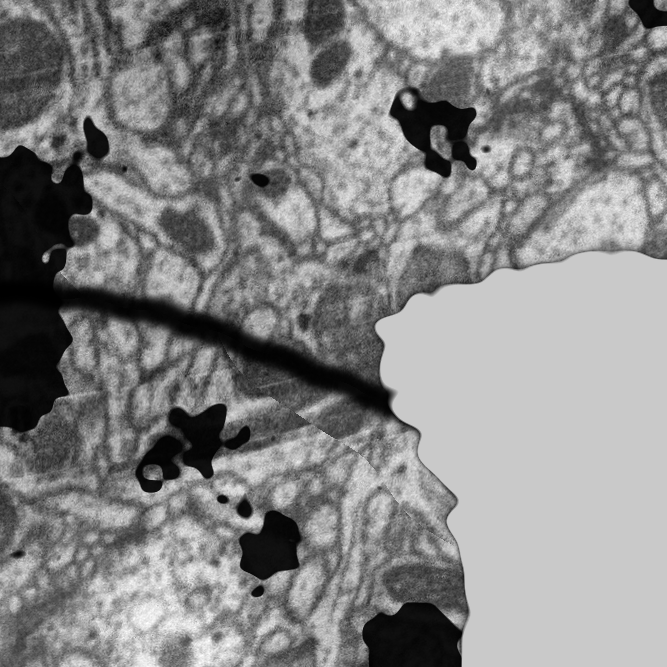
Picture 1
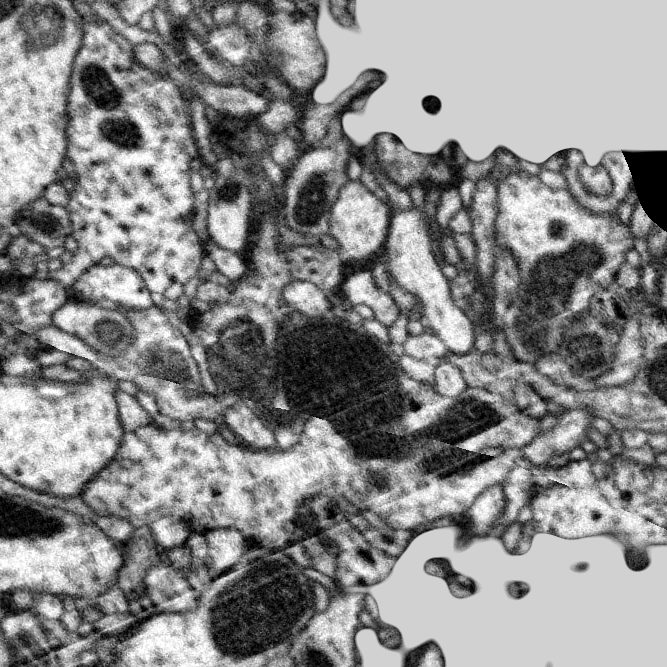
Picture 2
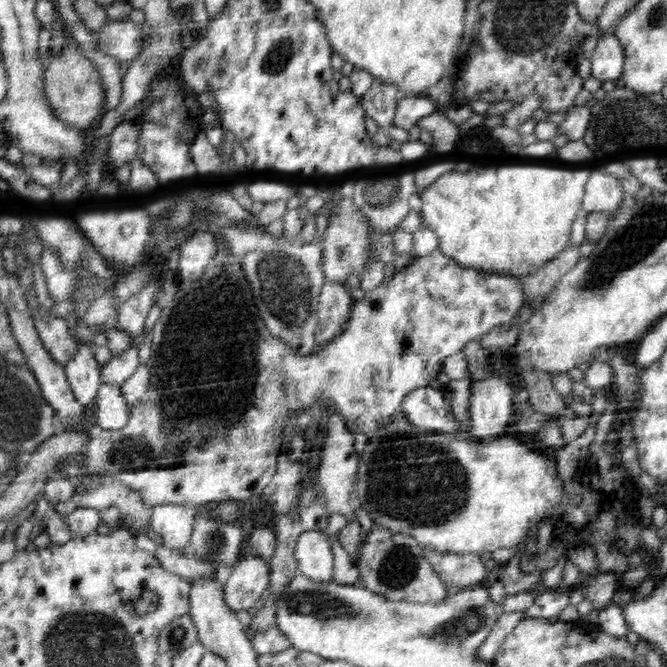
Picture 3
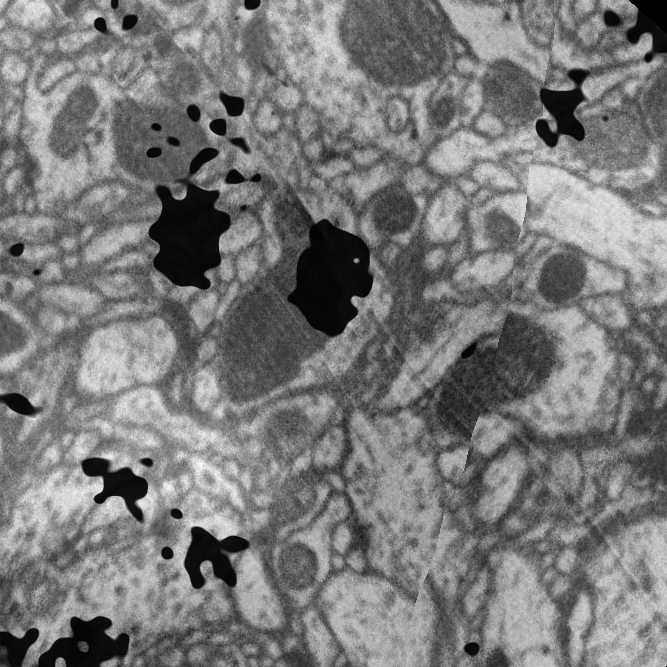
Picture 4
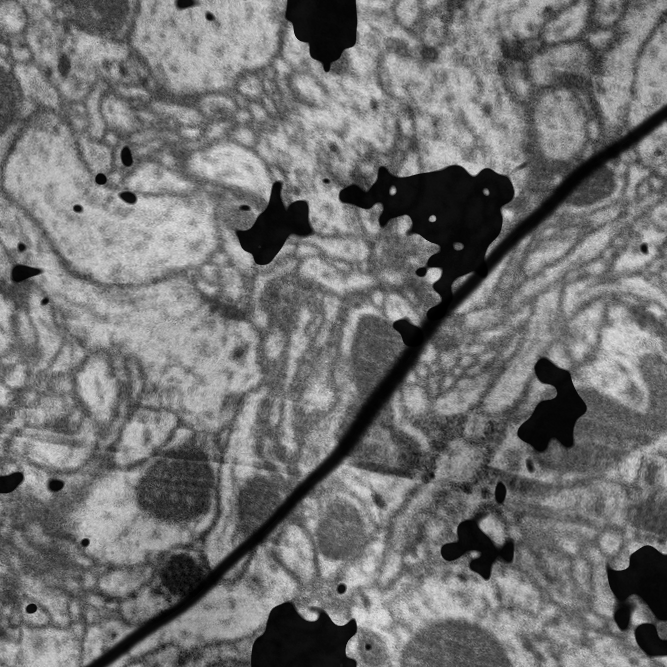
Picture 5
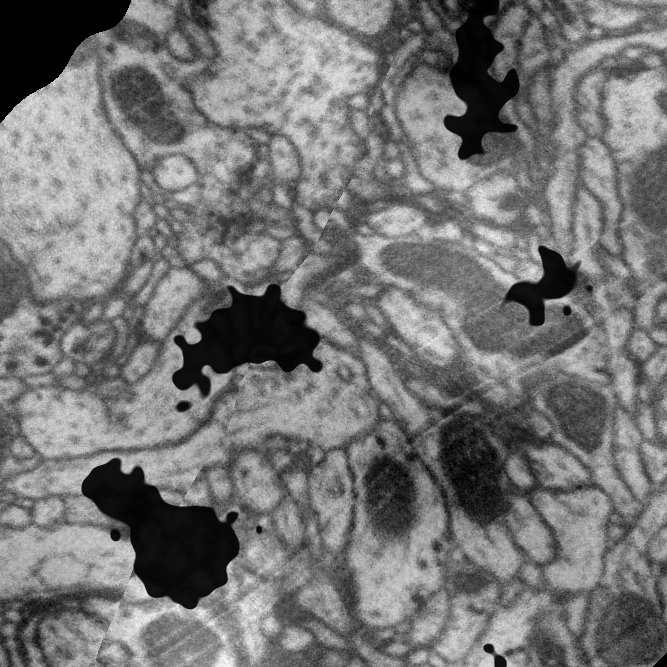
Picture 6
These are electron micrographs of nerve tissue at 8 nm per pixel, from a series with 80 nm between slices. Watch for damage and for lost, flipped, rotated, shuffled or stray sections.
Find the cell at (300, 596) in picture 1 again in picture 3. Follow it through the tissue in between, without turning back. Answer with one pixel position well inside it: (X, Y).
(249, 577)

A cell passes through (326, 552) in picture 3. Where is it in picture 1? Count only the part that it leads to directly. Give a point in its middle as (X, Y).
(379, 509)

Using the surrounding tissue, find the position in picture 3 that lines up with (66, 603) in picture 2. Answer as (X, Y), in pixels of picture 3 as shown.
(583, 378)

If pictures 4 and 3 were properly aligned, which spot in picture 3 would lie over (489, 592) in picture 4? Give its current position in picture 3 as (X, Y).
(559, 301)

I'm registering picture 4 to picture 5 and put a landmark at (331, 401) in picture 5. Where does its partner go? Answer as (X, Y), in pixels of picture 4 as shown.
(312, 360)

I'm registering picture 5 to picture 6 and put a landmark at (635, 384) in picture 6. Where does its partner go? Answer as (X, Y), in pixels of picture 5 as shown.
(402, 549)

